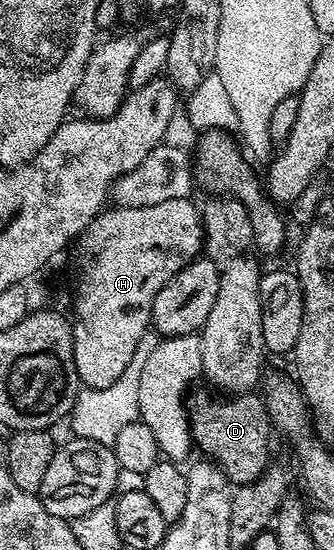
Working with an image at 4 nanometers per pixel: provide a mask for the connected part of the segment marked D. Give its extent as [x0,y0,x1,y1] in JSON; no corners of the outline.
[188,388,272,461]

